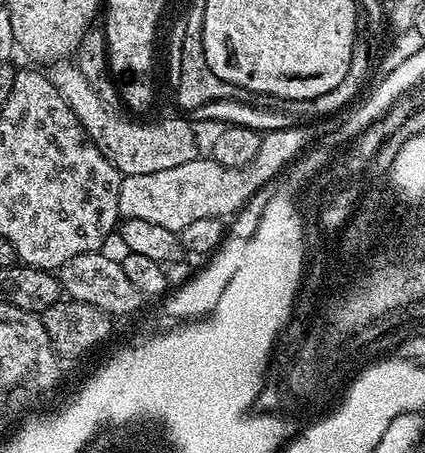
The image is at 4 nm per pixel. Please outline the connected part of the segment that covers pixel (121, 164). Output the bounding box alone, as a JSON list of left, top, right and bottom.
[49,61,199,178]

